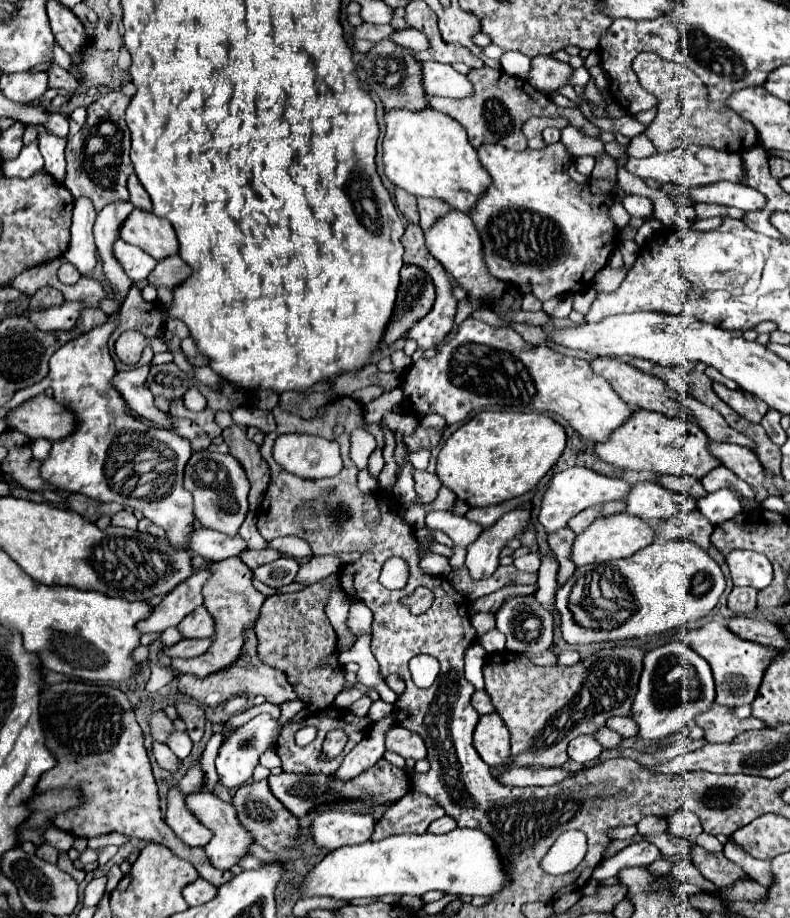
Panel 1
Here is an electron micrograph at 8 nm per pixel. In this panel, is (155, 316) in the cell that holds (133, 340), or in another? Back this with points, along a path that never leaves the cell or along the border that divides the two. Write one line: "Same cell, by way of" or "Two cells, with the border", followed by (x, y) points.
Two cells, with the border (132, 366), (127, 366), (116, 356), (115, 346), (117, 339), (125, 331), (128, 330), (137, 330), (149, 337), (159, 336)

